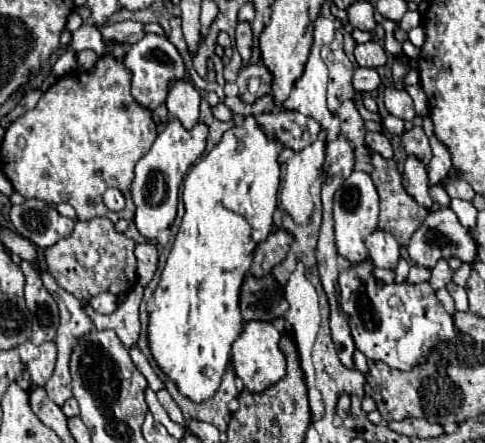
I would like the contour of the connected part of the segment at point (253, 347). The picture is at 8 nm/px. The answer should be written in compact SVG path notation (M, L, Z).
M254 321L244 325L242 335L232 345L232 365L234 365L234 371L242 377L248 391L260 393L284 377L286 359L278 347L278 341L280 341L280 333L274 329L272 323Z

